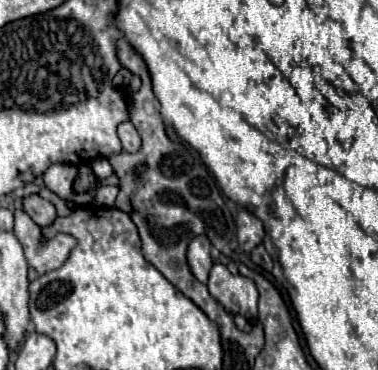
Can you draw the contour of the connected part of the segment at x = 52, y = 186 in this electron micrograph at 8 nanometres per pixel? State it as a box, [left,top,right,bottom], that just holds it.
[43,164,77,200]

